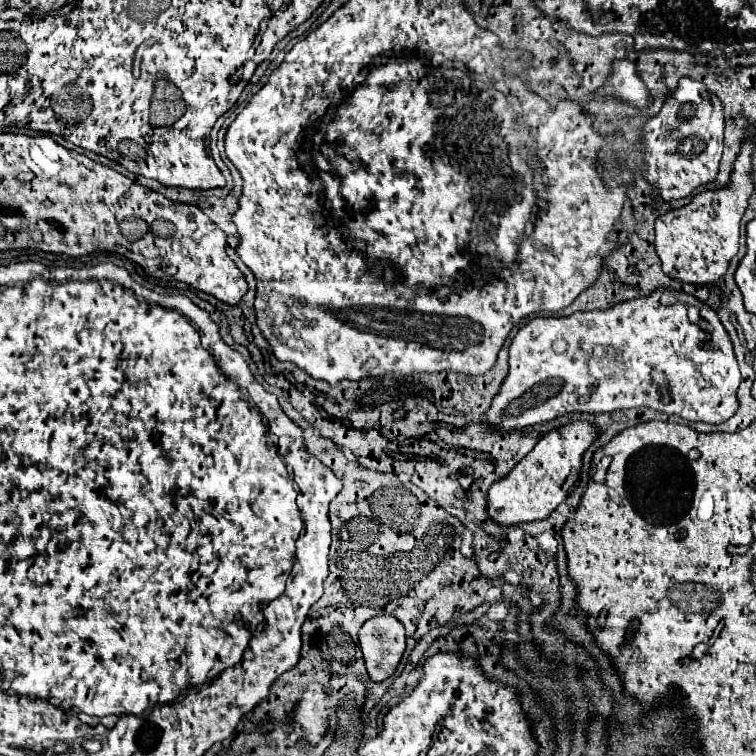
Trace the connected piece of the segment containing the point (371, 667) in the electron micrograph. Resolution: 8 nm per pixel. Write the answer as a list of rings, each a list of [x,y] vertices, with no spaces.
[[[376,615],[360,627],[358,639],[370,679],[376,683],[388,679],[406,649],[404,625],[394,615]]]

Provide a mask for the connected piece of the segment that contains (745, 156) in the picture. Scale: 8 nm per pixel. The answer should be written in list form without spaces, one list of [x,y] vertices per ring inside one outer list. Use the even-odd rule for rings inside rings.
[[[742,143],[742,153],[734,163],[732,181],[724,189],[702,191],[692,197],[692,201],[680,209],[668,211],[656,219],[656,253],[662,263],[662,271],[670,279],[686,283],[716,283],[728,269],[728,261],[739,251],[740,222],[746,201],[752,193],[750,181],[750,153],[754,143]],[[716,267],[716,269],[712,269]]]

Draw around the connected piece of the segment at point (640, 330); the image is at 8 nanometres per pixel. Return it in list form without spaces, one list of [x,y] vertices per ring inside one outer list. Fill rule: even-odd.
[[[662,291],[646,299],[618,303],[606,311],[574,313],[570,317],[538,317],[526,323],[510,345],[510,373],[502,383],[486,421],[494,421],[494,429],[522,429],[562,417],[564,413],[602,413],[630,407],[652,407],[662,413],[674,413],[688,421],[722,423],[738,409],[736,391],[740,371],[732,351],[730,337],[718,315],[696,299],[700,317],[708,323],[708,331],[692,325],[684,305],[662,305]]]

